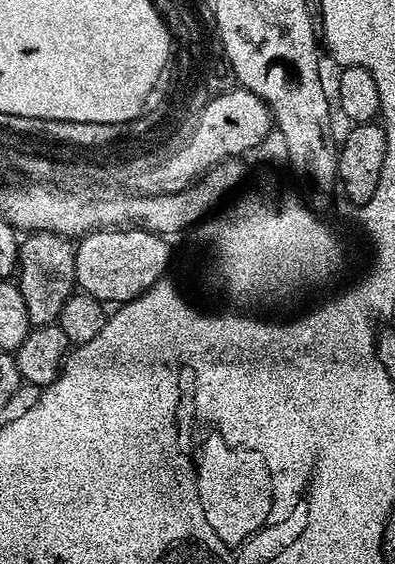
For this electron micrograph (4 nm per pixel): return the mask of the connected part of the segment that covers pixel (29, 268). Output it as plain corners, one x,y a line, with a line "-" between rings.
37,230
28,233
19,244
17,285
21,300
25,300
25,312
29,312
32,327
56,325
61,316
61,308
65,308
65,300
69,300
77,290
75,246
53,232

